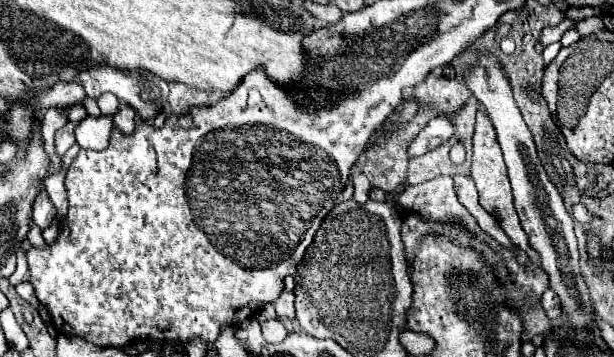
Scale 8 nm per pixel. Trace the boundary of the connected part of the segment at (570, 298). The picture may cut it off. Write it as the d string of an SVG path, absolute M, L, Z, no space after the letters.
M479 52L475 58L475 64L469 66L467 72L463 72L463 80L467 88L473 92L473 96L485 106L495 132L497 142L501 144L503 158L509 170L509 180L513 186L513 198L515 208L521 218L521 226L529 236L531 246L541 256L541 266L549 274L551 288L559 296L561 308L571 318L573 328L595 328L593 322L593 302L589 298L589 290L583 282L583 276L579 272L579 252L577 252L577 240L573 234L573 218L567 214L561 194L557 188L549 182L533 144L533 136L529 128L525 126L521 112L513 100L509 76L503 68L503 64L493 56L491 52Z

